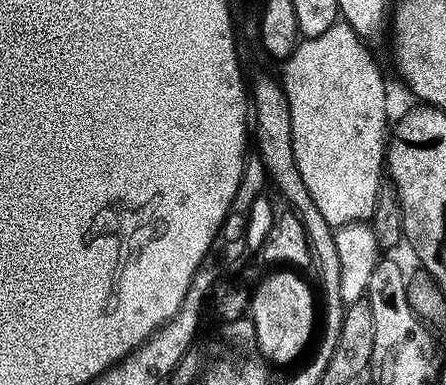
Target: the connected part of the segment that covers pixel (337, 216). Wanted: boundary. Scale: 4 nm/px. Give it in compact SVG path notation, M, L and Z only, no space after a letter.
M339 20L320 36L298 41L295 52L284 59L285 71L279 78L280 85L285 88L287 104L291 104L291 136L299 176L303 176L307 192L311 192L315 208L323 212L323 220L334 228L372 219L377 194L383 185L387 149L385 78L365 46L368 45L363 39L344 20Z

